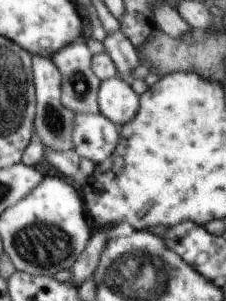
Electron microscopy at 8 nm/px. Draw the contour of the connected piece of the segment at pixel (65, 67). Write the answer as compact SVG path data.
M85 38L62 47L51 57L61 73L60 101L76 114L100 113L98 89L101 80L92 71L92 56Z

